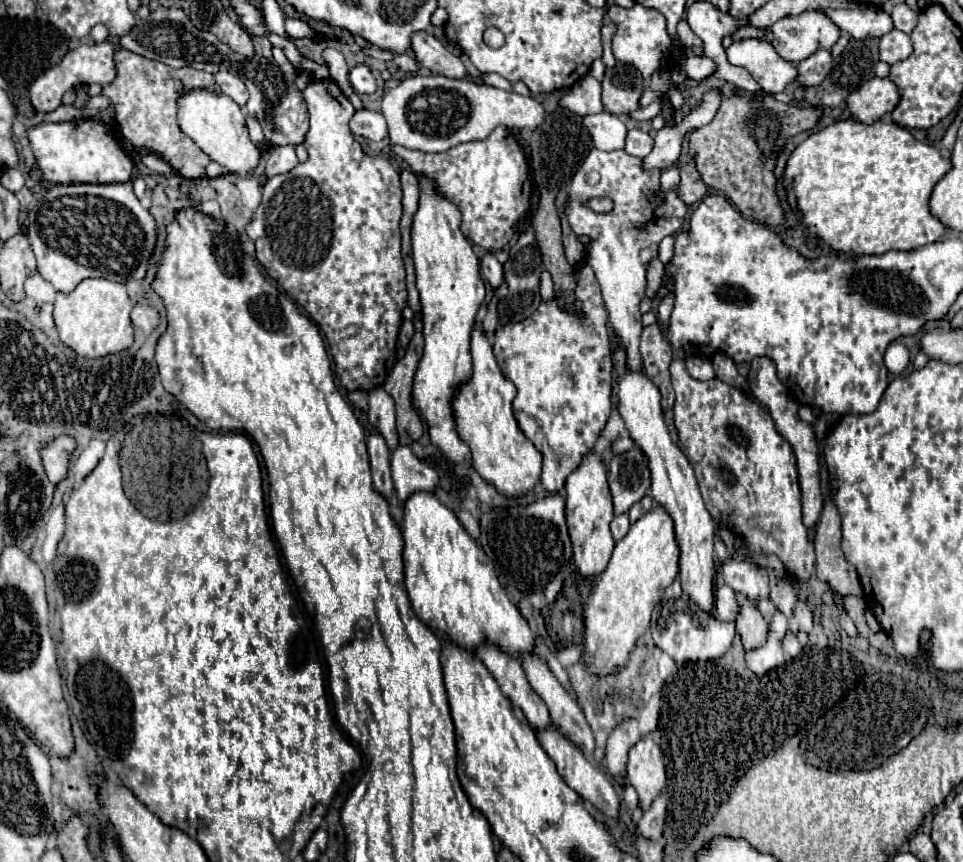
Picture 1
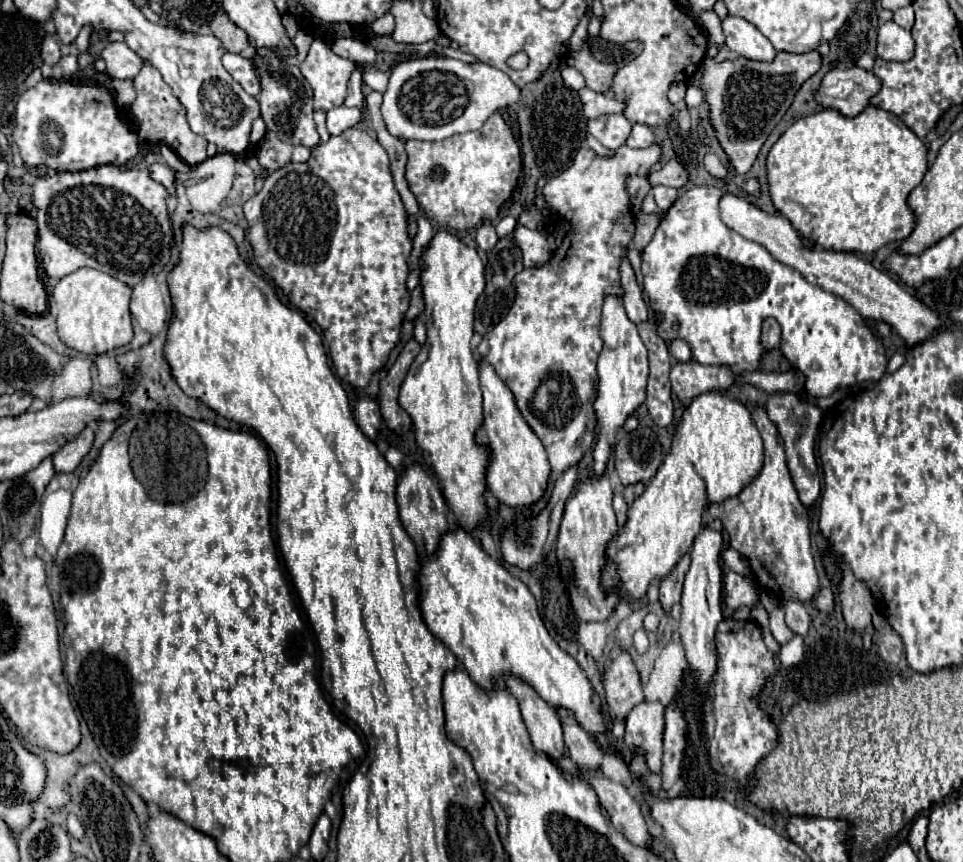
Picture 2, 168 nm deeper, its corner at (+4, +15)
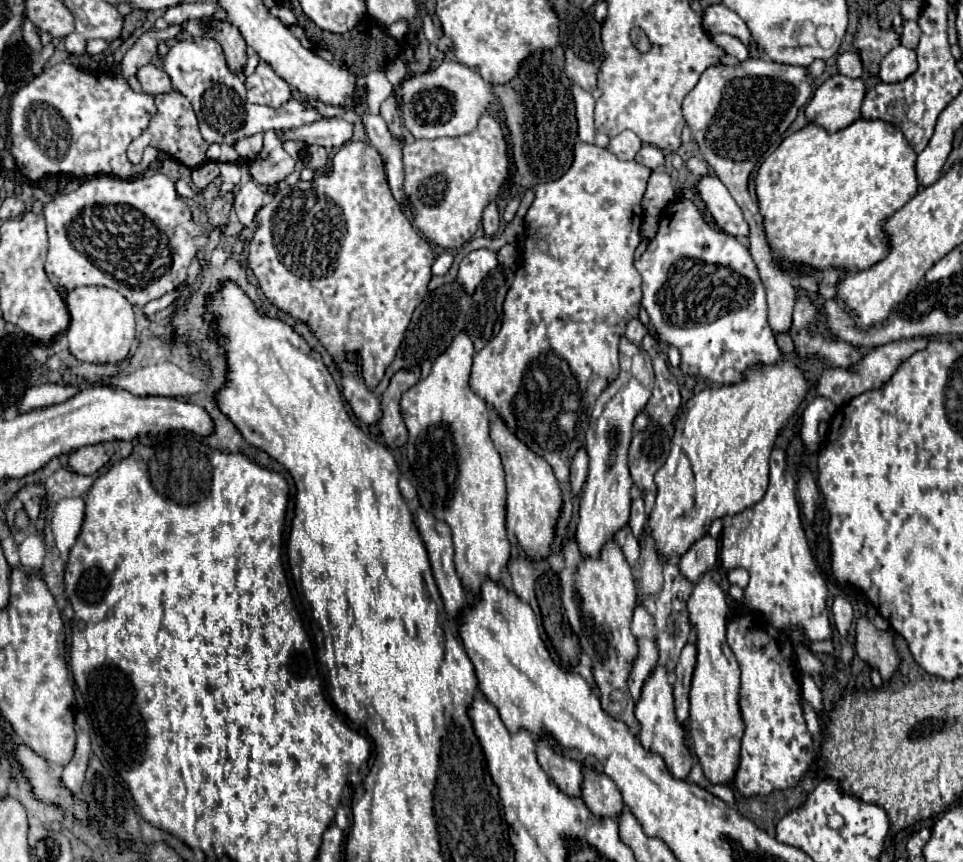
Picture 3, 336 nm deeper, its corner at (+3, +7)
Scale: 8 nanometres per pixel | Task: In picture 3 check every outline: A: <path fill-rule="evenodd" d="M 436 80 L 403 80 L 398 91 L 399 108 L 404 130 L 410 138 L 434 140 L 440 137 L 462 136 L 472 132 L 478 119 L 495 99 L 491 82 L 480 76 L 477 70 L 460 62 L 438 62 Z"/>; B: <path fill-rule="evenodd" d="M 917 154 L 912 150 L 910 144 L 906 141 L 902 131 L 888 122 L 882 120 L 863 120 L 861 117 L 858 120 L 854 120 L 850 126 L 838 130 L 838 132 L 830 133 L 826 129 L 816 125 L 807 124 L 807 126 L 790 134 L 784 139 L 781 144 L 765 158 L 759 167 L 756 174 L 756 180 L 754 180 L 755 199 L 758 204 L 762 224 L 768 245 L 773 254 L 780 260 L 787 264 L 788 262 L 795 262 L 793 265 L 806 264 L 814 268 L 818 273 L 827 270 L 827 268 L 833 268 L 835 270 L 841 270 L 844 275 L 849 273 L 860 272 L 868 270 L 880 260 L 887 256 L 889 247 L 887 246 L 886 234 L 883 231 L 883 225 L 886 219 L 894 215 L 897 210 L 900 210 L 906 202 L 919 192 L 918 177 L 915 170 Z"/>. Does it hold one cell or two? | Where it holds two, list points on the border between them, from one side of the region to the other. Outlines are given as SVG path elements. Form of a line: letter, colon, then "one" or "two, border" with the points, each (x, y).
A: one
B: one

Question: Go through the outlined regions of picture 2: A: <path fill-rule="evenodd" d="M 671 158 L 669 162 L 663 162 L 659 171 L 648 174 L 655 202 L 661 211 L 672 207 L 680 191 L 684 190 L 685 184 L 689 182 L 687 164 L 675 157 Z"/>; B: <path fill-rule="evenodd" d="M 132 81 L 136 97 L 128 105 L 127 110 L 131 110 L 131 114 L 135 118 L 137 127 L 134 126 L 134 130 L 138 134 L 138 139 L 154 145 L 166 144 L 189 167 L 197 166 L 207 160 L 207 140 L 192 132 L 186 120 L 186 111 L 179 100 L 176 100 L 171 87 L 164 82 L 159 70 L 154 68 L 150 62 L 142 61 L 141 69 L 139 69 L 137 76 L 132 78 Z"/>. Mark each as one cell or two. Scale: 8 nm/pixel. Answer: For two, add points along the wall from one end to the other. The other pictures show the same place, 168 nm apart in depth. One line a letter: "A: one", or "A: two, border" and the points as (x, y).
A: two, border (652, 186), (661, 184), (675, 187), (679, 191)
B: one

